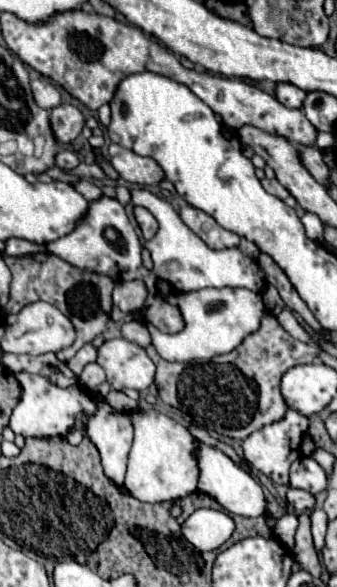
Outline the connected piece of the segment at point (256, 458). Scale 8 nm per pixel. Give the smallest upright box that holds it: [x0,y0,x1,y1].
[242,409,300,485]

